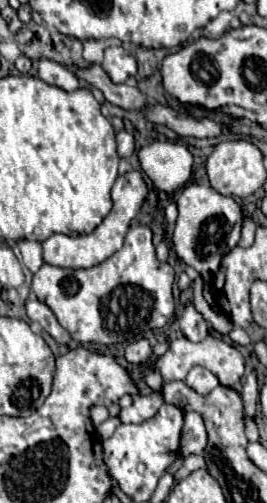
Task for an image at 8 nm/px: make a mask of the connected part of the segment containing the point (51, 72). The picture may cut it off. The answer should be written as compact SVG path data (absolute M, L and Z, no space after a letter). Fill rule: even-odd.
M40 60L40 74L38 76L44 82L48 82L52 86L58 86L66 92L74 92L74 90L80 88L78 76L70 68L62 66L58 62L52 62L52 60Z

